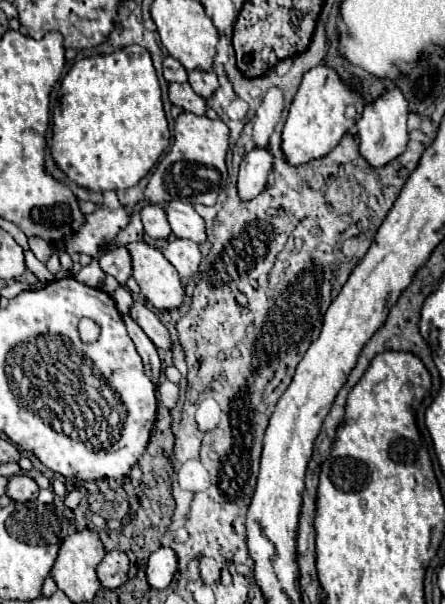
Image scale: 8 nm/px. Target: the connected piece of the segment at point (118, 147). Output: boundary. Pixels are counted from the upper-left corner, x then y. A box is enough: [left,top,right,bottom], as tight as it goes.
[51,45,169,191]

